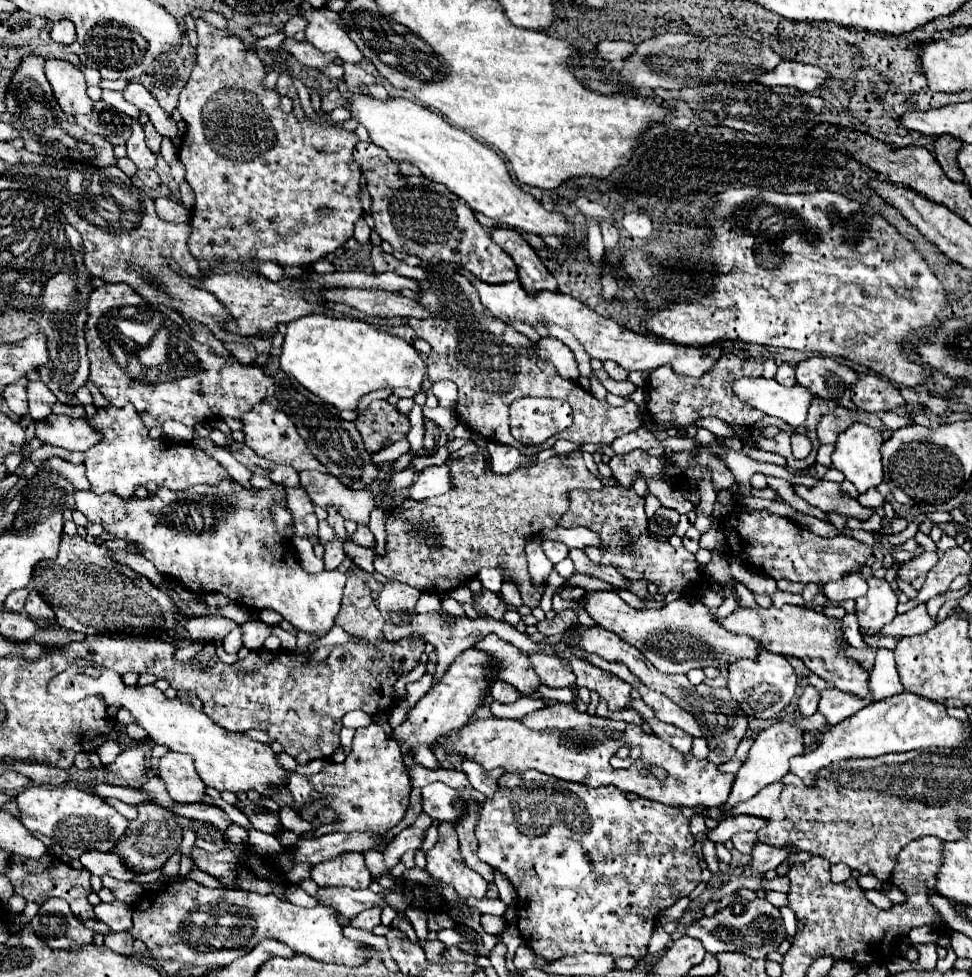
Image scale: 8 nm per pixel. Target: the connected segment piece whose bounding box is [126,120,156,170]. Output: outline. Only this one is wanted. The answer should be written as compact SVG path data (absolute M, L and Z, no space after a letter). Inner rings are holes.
M134 120L132 124L132 136L126 142L128 148L128 158L140 168L140 170L154 170L156 166L156 154L152 154L144 142L144 130L140 122Z

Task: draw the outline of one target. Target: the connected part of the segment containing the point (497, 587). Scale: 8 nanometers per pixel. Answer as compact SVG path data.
M501 564L495 568L484 567L477 573L479 579L487 590L493 593L499 593L503 584L503 572L506 568L505 564Z

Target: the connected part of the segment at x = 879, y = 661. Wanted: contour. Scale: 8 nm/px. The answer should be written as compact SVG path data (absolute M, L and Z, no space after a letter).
M882 650L876 654L876 666L868 678L868 690L872 690L870 694L874 696L874 700L884 700L904 690L896 672L892 650Z

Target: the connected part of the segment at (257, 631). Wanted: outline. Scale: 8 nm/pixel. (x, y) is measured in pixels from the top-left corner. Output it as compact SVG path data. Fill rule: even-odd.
M260 620L242 624L242 630L244 630L244 646L248 650L260 650L264 646L264 640L270 636L270 628L272 628L270 624L264 624Z

